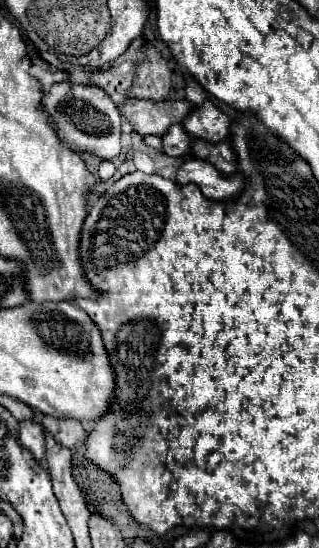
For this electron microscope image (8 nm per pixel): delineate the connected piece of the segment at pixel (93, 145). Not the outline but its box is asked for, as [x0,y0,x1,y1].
[43,81,121,159]

